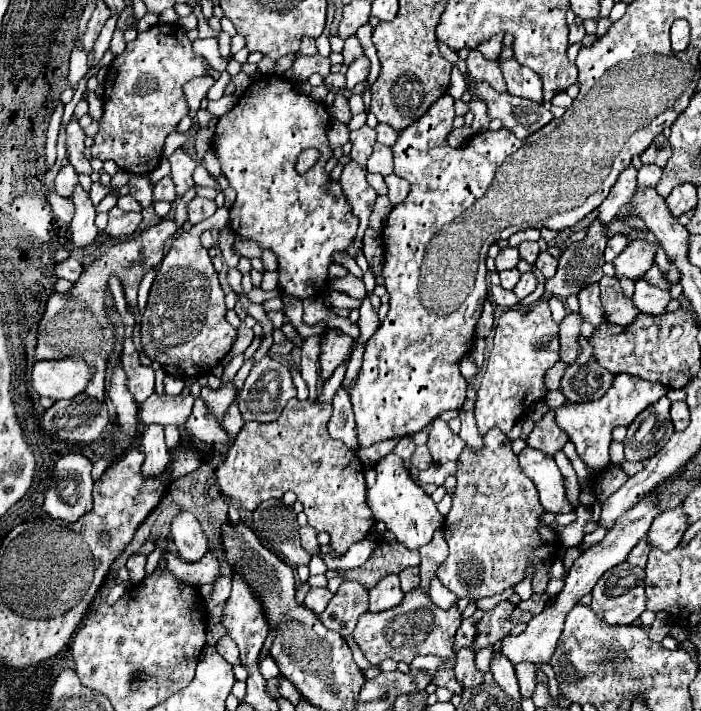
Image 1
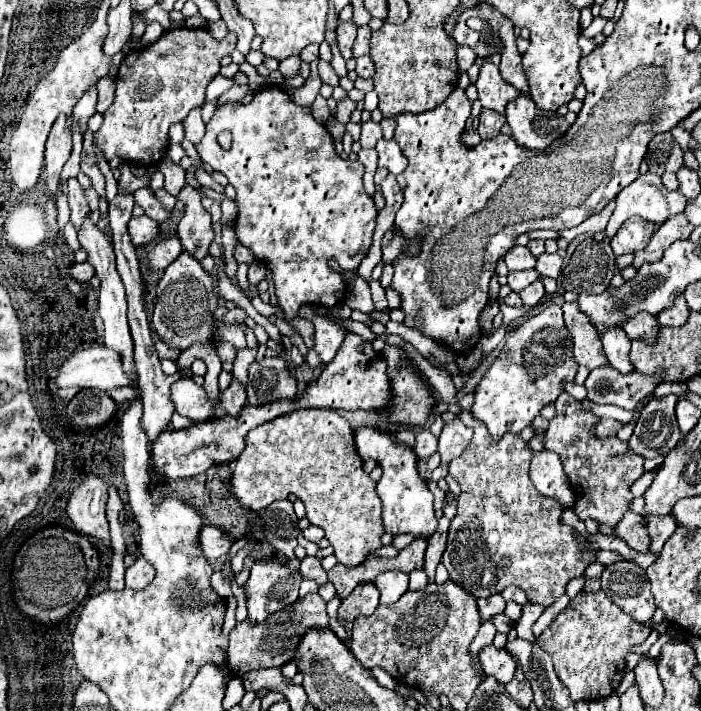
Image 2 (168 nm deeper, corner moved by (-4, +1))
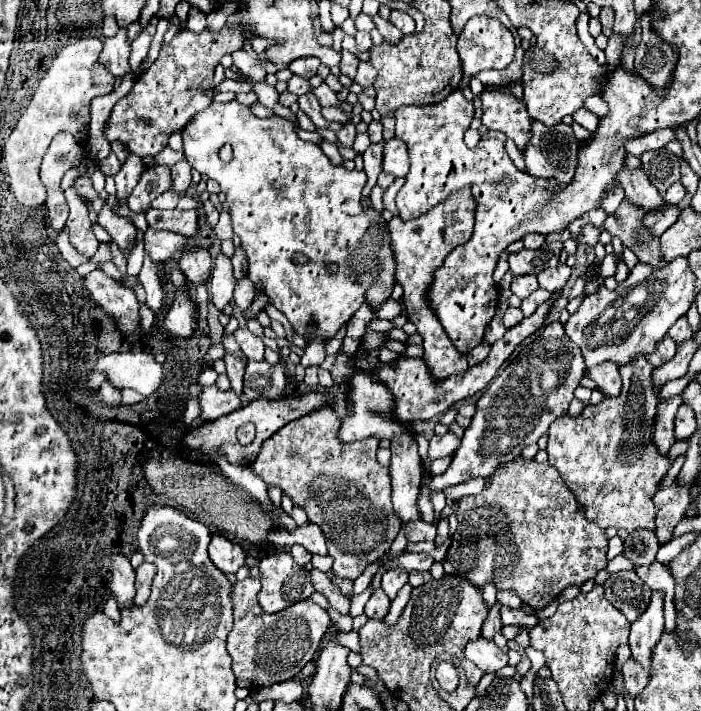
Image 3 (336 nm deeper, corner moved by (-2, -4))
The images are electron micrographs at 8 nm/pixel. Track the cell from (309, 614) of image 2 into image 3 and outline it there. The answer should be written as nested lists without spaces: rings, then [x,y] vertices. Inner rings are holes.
[[[245,579],[233,583],[231,591],[235,625],[227,637],[227,651],[233,657],[231,669],[237,677],[237,687],[247,687],[247,689],[253,689],[257,685],[263,687],[271,683],[281,683],[297,677],[303,665],[311,661],[321,637],[331,625],[327,611],[315,605],[311,599],[299,601],[275,615],[267,615],[259,607],[257,597],[251,595],[257,593],[257,589],[259,589],[259,579]]]

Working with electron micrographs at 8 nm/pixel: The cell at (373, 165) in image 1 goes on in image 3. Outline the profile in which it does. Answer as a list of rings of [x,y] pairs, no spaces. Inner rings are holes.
[[[401,139],[385,141],[383,151],[383,171],[393,173],[395,177],[405,177],[409,171],[409,157],[407,157],[407,145]]]

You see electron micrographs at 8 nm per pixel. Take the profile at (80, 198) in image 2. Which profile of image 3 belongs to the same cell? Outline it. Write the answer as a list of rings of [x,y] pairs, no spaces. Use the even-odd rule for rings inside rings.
[[[73,187],[65,189],[67,205],[69,205],[69,219],[67,219],[67,231],[69,231],[69,241],[71,245],[83,253],[85,257],[93,257],[93,253],[99,247],[99,241],[95,239],[91,231],[91,221],[87,215],[87,205],[85,201],[77,195]]]

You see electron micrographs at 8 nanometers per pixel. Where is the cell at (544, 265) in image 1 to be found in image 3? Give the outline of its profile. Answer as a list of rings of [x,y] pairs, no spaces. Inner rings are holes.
[[[557,265],[557,267],[551,267],[551,269],[543,269],[537,279],[539,279],[539,287],[555,293],[559,289],[563,289],[563,285],[567,283],[571,275],[571,267],[569,265]]]

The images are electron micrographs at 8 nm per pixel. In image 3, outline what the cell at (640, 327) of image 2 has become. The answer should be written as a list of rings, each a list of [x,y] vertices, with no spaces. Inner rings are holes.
[[[665,335],[665,337],[657,343],[655,353],[645,355],[645,359],[647,359],[653,367],[659,367],[659,363],[665,363],[667,359],[671,359],[671,355],[675,355],[675,351],[677,351],[677,343],[675,343],[669,335]]]

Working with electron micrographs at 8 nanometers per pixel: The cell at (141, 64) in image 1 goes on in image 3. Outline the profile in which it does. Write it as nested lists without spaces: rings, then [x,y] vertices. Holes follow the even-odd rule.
[[[223,27],[221,31],[193,33],[189,29],[179,31],[169,45],[163,45],[159,57],[151,67],[137,75],[133,89],[115,103],[107,123],[107,141],[121,141],[127,151],[143,157],[155,157],[165,145],[171,133],[181,131],[199,111],[211,105],[213,97],[213,71],[223,55],[243,47],[243,35]]]

